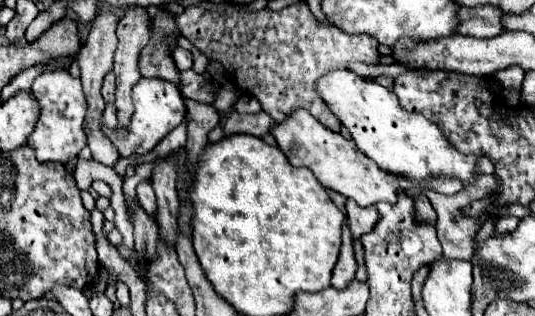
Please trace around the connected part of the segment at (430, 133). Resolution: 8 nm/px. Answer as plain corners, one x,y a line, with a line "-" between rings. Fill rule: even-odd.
337,70
321,76
315,88
325,104
329,104
329,110
351,132
357,148
367,158
377,162
379,168
411,178
415,182
413,192
425,192
421,186
425,178
457,176
465,186
477,180
477,176
471,174
471,170
475,170
477,156
465,156
457,152
441,134
437,124
429,122
421,114
405,112
397,96
383,88
377,80
361,78
351,70

